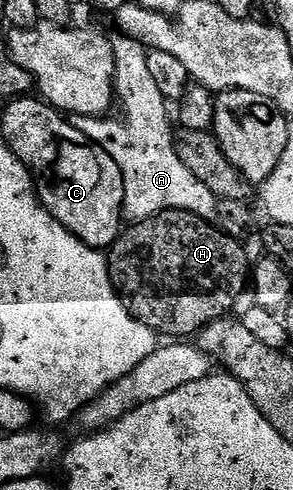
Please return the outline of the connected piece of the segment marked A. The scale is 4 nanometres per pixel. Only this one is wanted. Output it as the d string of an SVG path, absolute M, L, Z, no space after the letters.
M117 36L112 39L115 72L113 88L116 101L121 101L121 118L98 116L96 118L72 119L75 128L83 132L95 145L101 146L119 164L123 172L125 189L124 217L129 220L149 218L164 210L186 210L206 220L216 219L219 214L219 199L207 184L199 184L177 155L174 127L169 127L167 99L147 69L149 50L134 38Z

